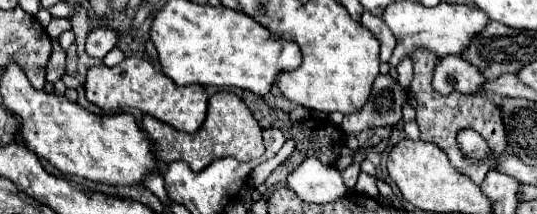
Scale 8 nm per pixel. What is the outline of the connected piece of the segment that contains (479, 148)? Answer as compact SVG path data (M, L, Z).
M461 129L457 133L457 143L459 143L461 153L473 161L485 161L485 159L489 161L489 157L493 157L487 141L473 129Z

